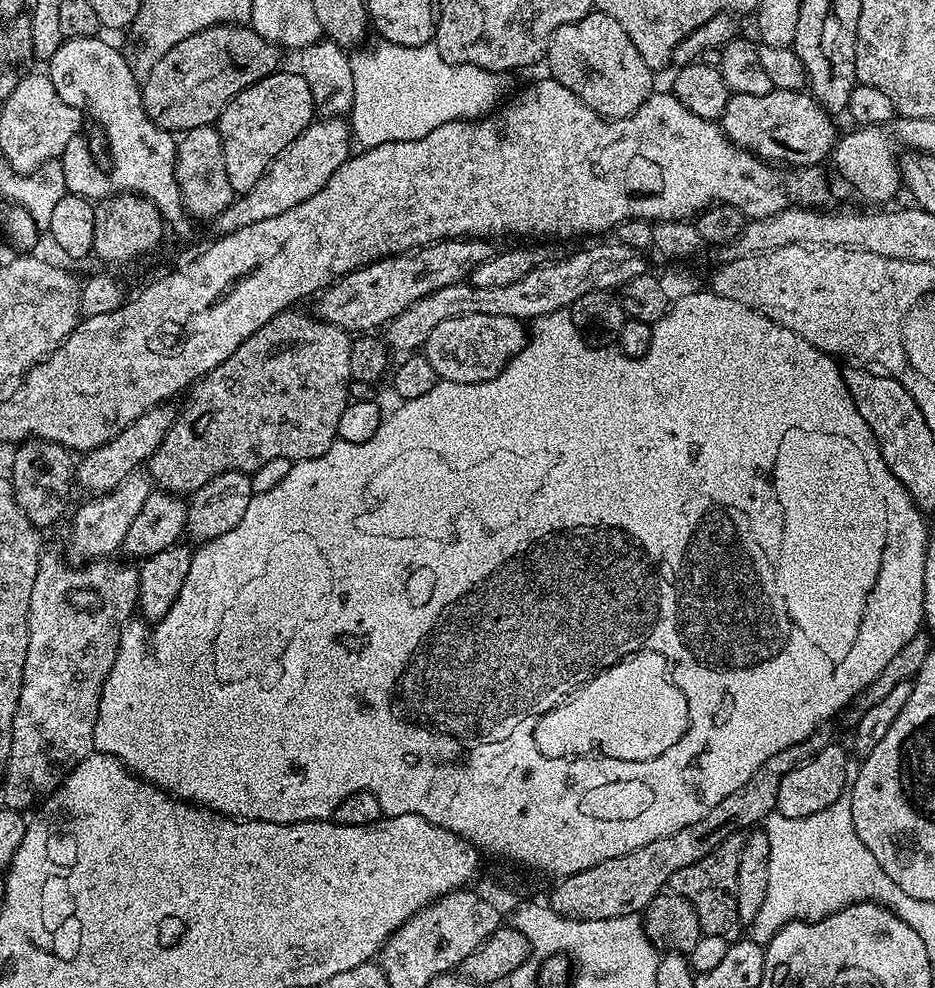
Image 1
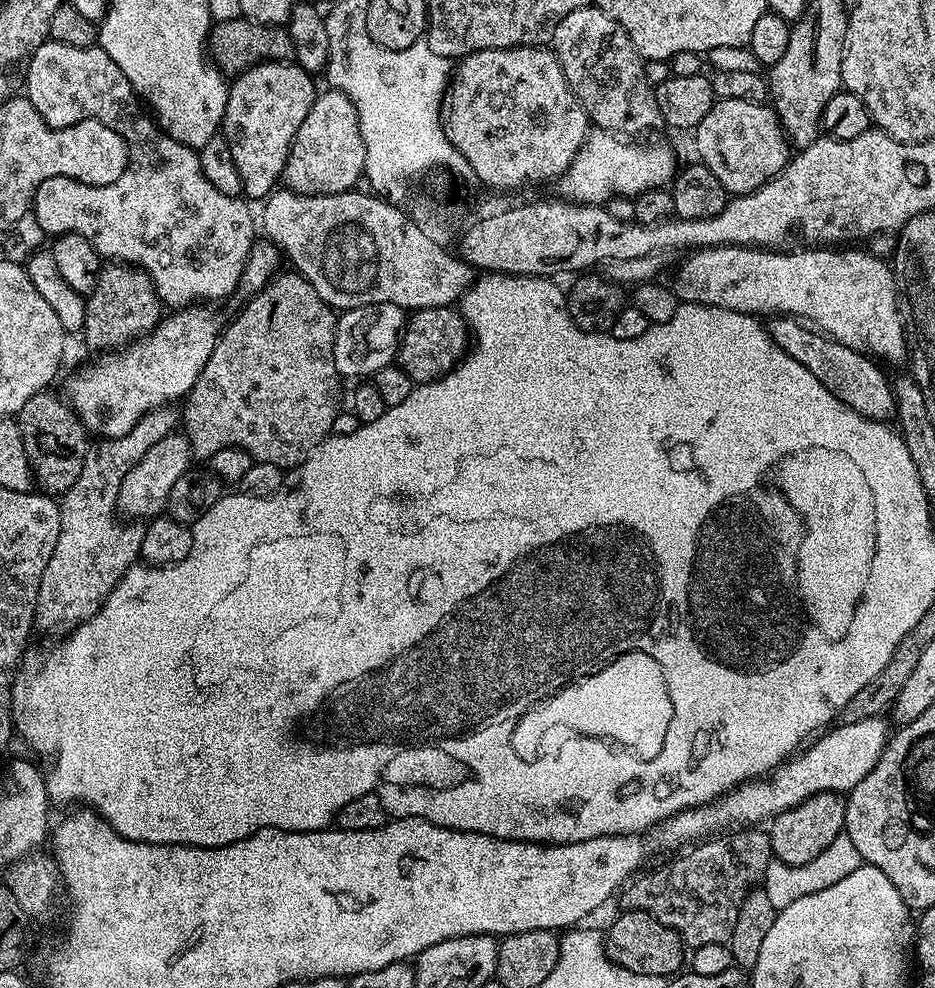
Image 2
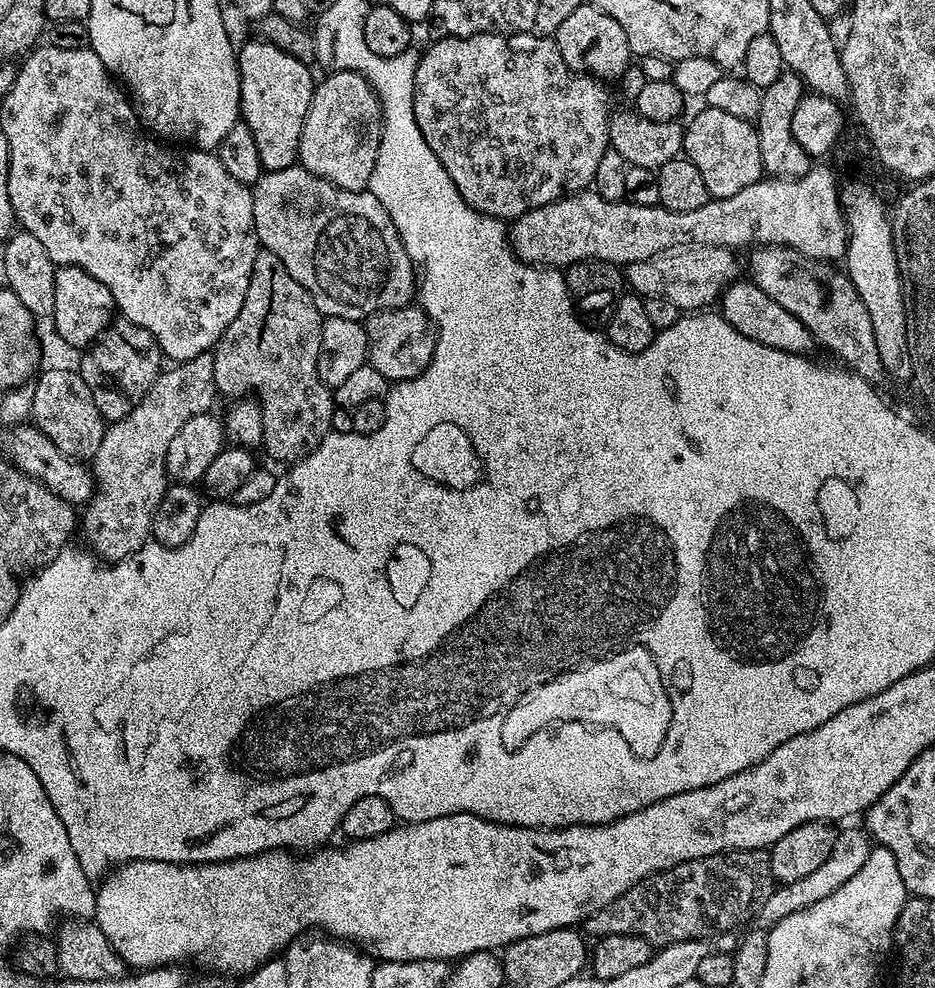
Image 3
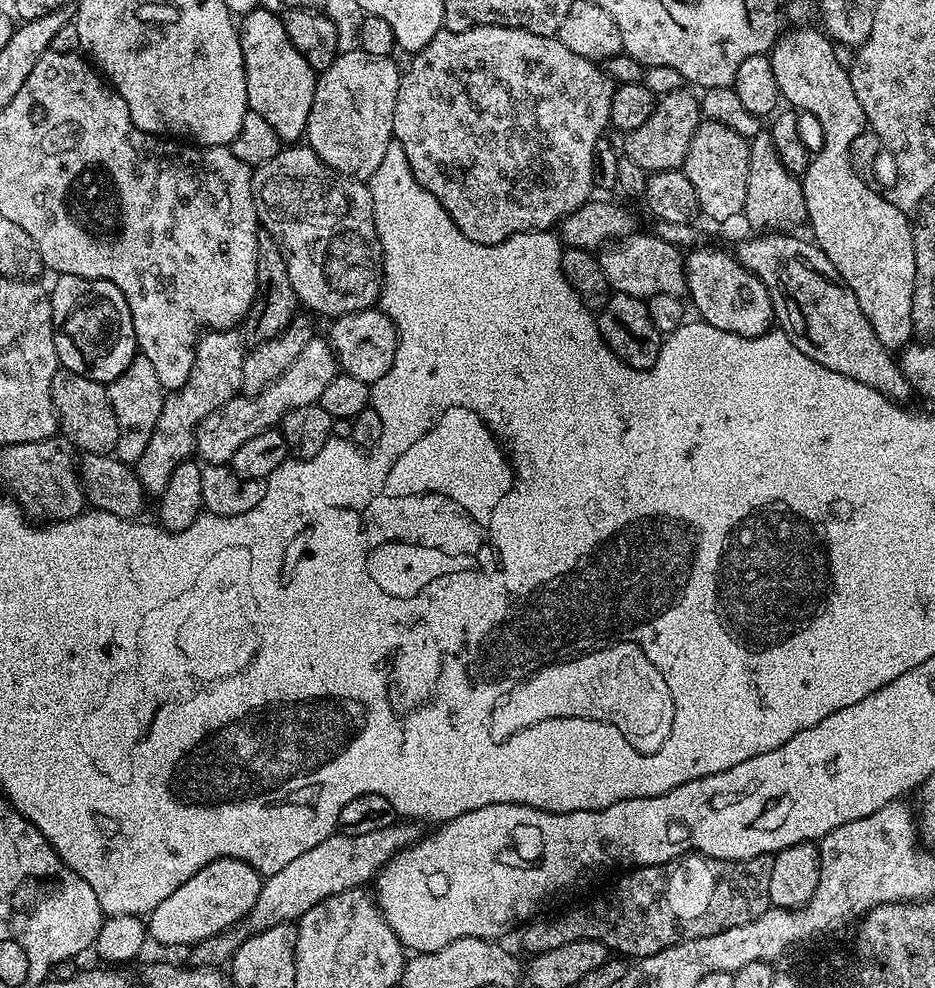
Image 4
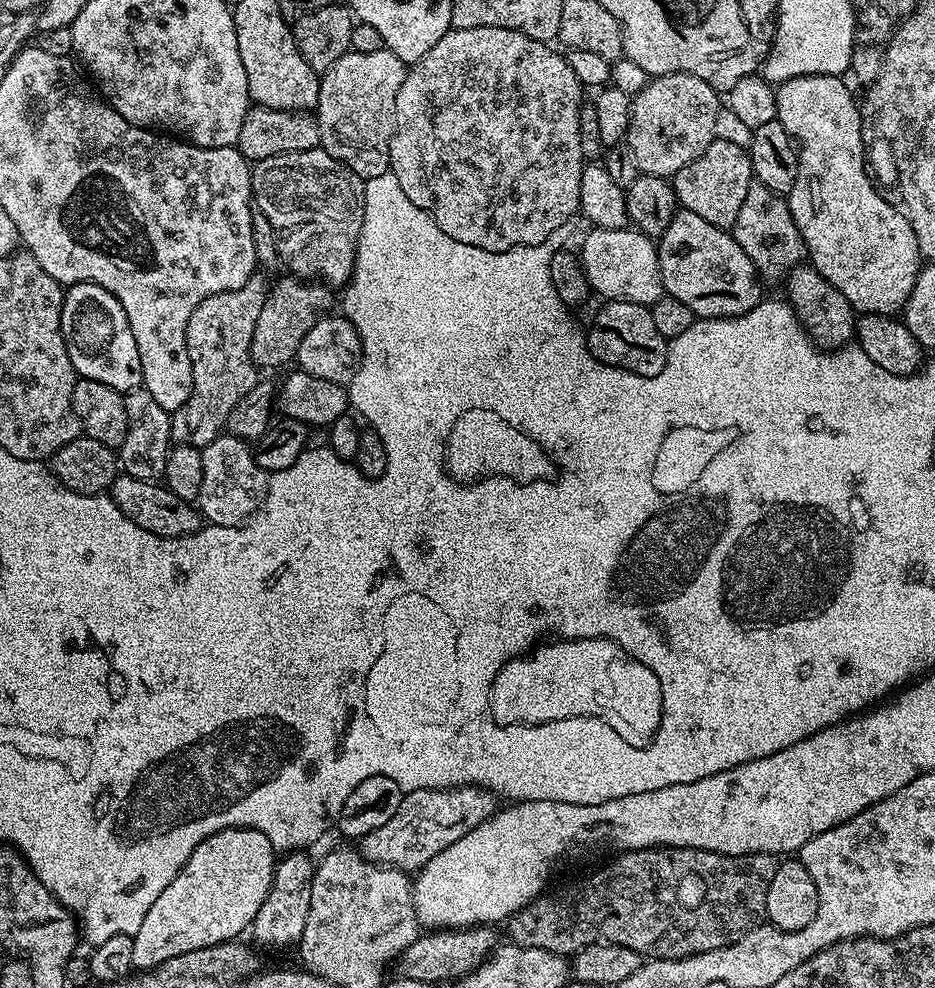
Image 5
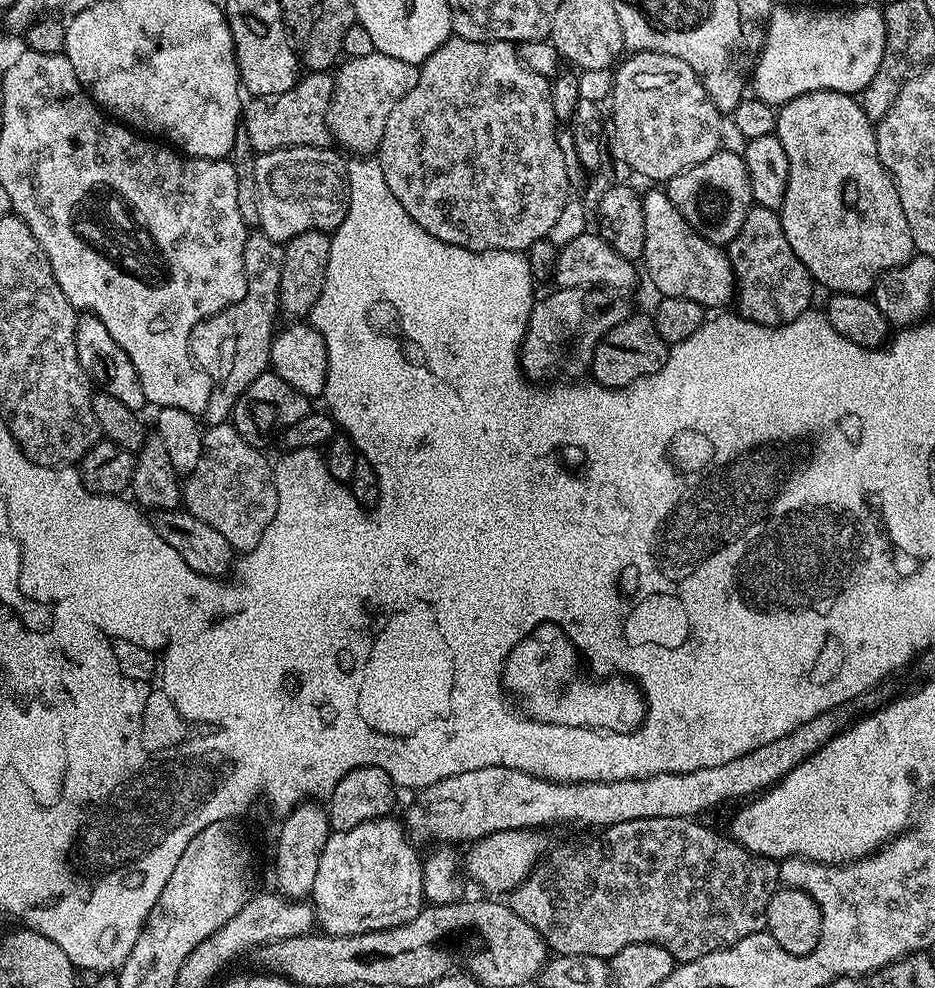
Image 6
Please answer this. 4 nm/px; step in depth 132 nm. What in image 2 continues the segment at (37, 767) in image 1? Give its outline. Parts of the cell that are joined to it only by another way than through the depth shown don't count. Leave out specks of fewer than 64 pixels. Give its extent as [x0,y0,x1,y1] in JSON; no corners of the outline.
[36,406,178,634]

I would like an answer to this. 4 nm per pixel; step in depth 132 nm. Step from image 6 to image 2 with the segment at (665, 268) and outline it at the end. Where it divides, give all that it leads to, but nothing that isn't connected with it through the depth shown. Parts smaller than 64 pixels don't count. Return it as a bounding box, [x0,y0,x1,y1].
[766,315,896,422]

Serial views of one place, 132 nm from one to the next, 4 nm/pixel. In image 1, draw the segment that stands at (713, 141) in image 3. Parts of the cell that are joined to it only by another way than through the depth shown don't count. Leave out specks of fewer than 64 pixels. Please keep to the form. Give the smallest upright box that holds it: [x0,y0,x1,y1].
[722,87,838,166]

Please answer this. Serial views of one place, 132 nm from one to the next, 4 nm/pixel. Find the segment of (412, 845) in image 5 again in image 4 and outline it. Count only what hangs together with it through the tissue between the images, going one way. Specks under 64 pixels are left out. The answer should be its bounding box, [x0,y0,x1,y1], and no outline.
[191,822,422,968]

